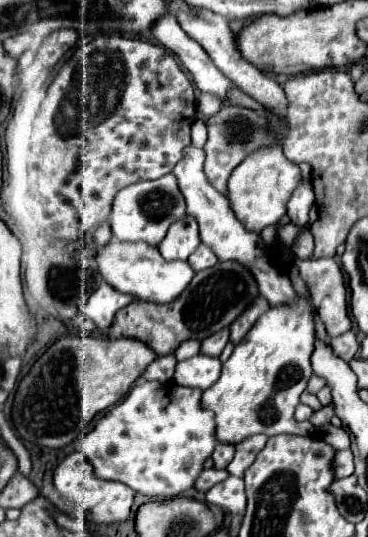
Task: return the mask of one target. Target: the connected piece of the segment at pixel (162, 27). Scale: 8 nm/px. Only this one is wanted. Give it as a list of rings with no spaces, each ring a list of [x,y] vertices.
[[[165,16],[159,22],[155,22],[153,34],[167,50],[177,54],[181,64],[189,70],[195,86],[203,94],[213,94],[221,100],[221,104],[229,104],[227,94],[235,88],[235,84],[219,68],[213,66],[207,52],[191,36],[183,32],[175,18]]]

